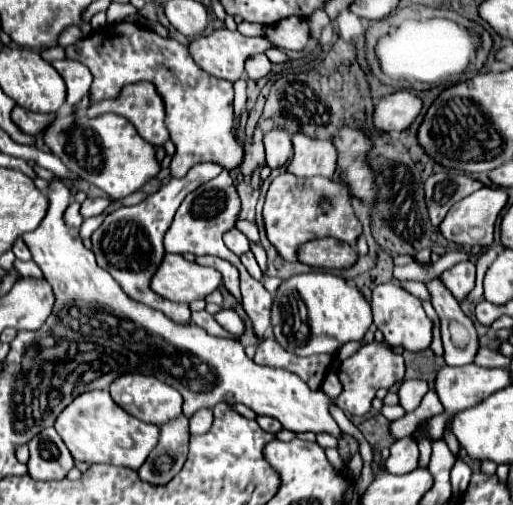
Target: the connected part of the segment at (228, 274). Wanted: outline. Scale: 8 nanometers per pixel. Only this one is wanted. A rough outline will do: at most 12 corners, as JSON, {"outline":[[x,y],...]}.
{"outline":[[201,255],[201,265],[221,271],[223,285],[241,299],[239,271],[221,257]]}

